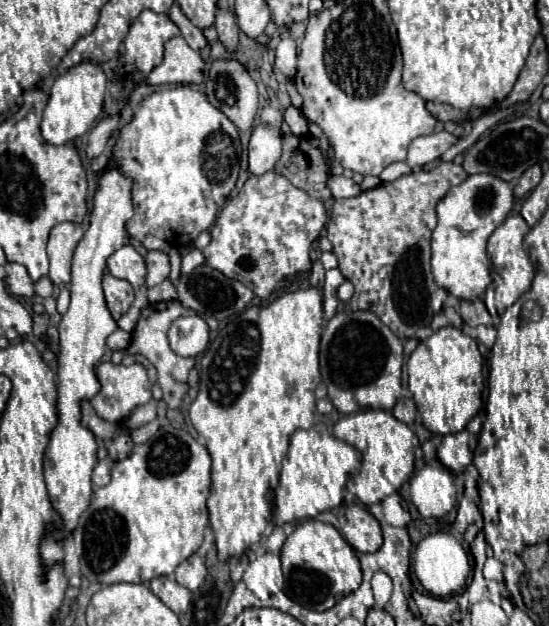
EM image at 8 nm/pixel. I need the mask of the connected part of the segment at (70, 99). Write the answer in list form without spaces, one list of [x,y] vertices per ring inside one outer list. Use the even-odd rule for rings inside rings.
[[[93,62],[77,64],[67,72],[63,72],[61,76],[57,76],[41,120],[41,136],[45,138],[45,142],[59,146],[83,136],[101,114],[105,90],[107,90],[105,72],[99,64],[93,64]]]

